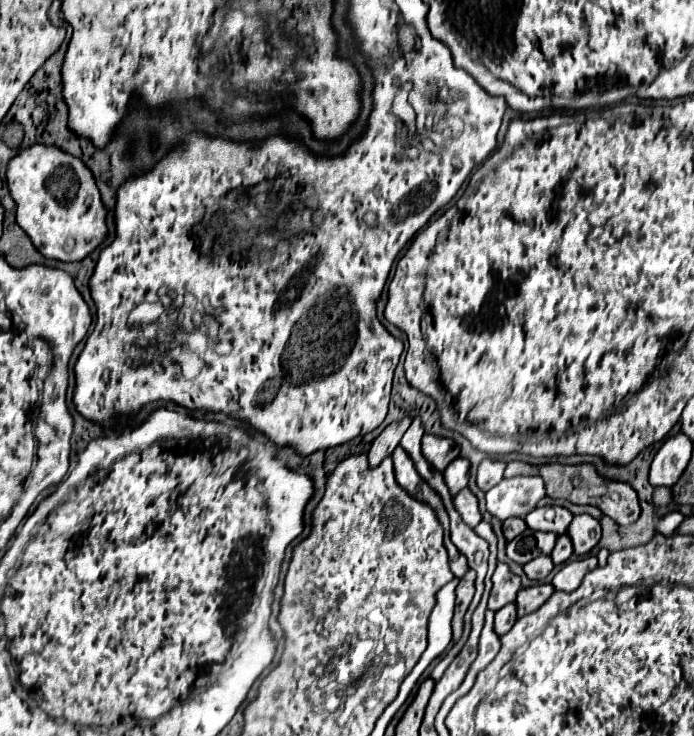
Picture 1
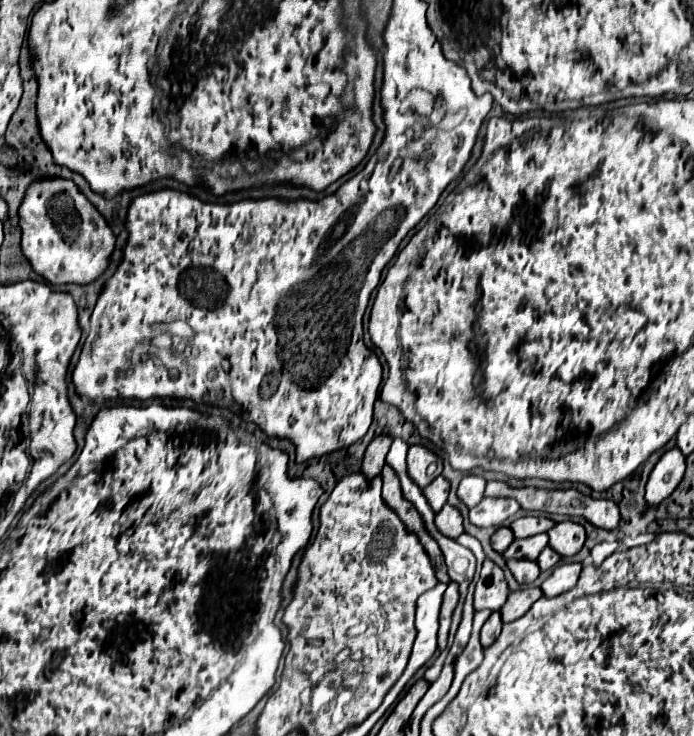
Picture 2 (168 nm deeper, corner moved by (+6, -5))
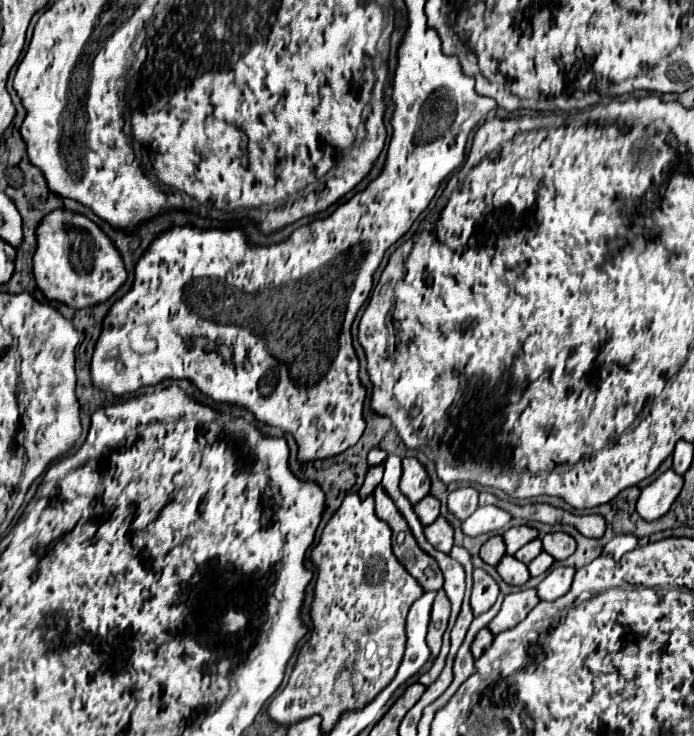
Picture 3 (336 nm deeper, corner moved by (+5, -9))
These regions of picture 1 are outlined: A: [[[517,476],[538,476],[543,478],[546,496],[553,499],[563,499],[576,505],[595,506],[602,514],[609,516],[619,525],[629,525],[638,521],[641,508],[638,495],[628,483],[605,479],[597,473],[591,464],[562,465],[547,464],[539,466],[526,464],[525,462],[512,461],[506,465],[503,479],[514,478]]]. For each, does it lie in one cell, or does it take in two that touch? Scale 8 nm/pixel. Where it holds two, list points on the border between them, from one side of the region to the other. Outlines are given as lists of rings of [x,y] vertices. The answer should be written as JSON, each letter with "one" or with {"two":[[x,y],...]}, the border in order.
{"A":"one"}

